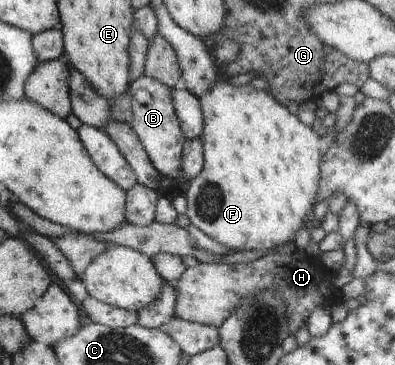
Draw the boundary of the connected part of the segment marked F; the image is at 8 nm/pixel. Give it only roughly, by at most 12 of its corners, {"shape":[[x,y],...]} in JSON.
{"shape":[[266,90],[199,97],[185,214],[234,251],[314,220],[318,136]]}

